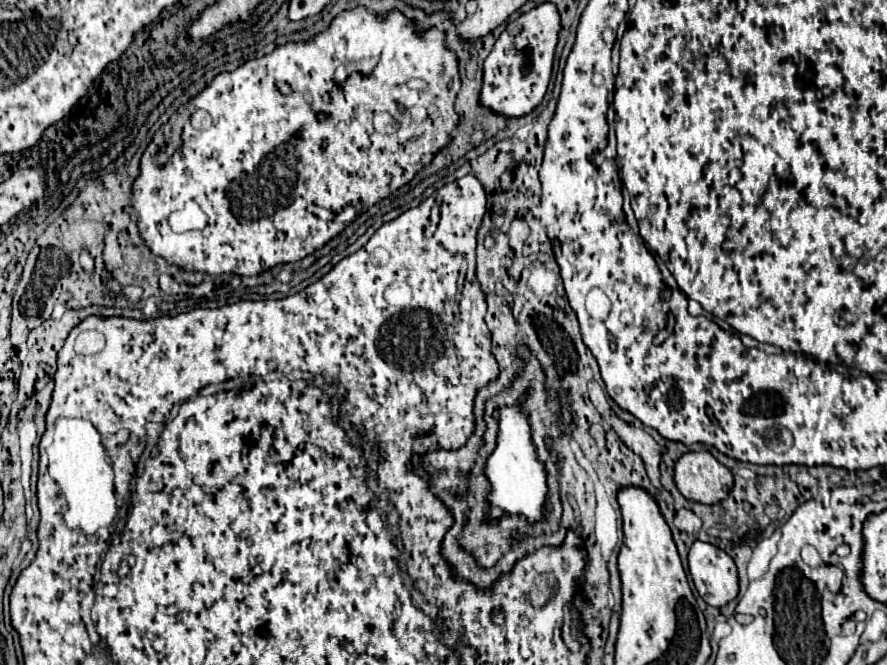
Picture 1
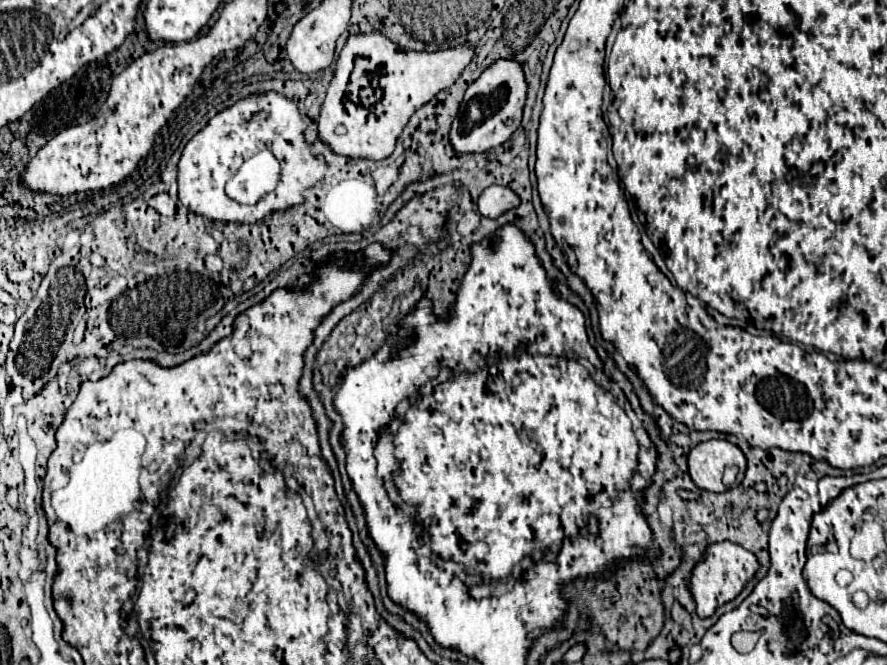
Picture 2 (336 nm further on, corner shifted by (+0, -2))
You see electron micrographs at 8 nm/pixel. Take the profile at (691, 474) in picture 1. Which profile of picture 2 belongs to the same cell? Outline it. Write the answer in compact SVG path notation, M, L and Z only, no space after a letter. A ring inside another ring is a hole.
M709 440L697 444L689 452L689 476L693 478L693 484L699 490L707 492L725 492L727 486L723 486L721 476L725 466L739 466L739 482L745 474L745 456L743 452L727 442L727 440Z

